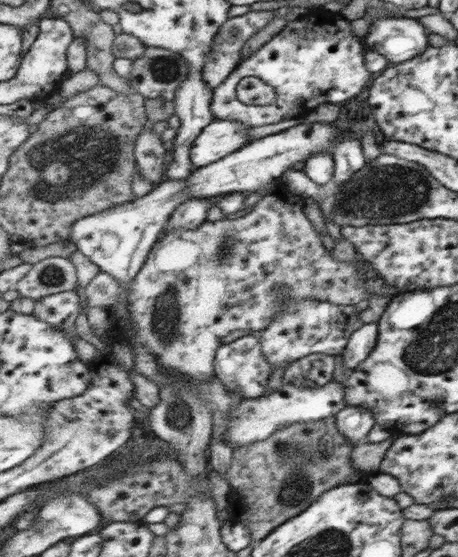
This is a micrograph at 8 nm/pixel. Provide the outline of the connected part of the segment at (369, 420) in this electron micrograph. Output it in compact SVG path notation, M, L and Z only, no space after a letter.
M348 406L335 416L336 429L348 438L351 445L366 441L368 432L375 427L374 412L364 406Z

